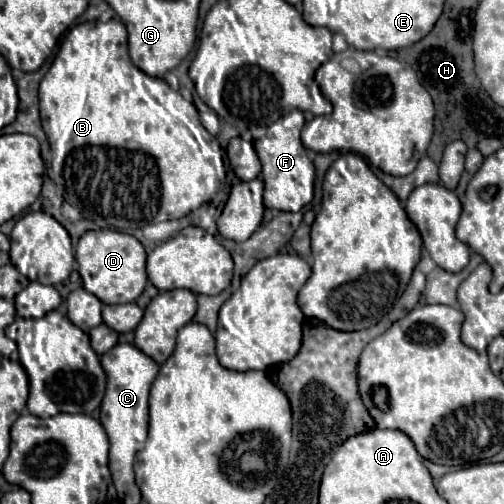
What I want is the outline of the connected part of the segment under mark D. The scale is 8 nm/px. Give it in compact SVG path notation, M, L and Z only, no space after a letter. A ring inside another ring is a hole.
M90 230L76 244L76 260L80 264L78 272L82 276L84 288L104 304L134 302L144 292L144 286L148 282L146 250L130 234L116 230Z

